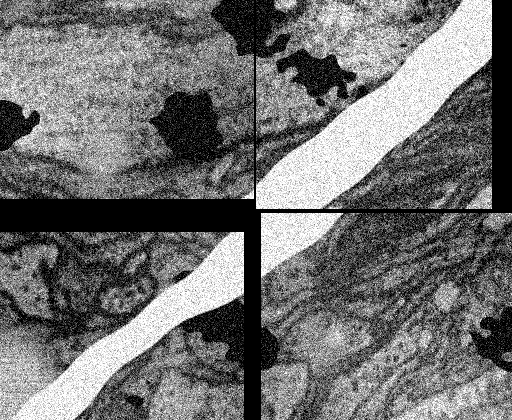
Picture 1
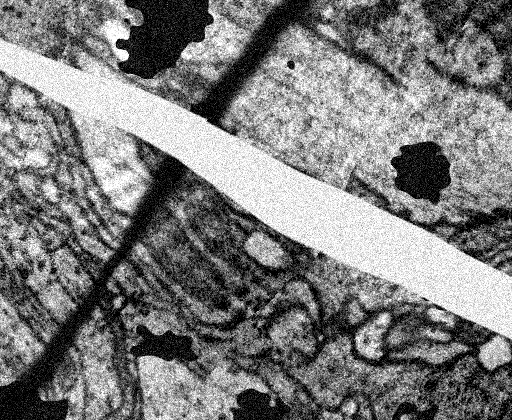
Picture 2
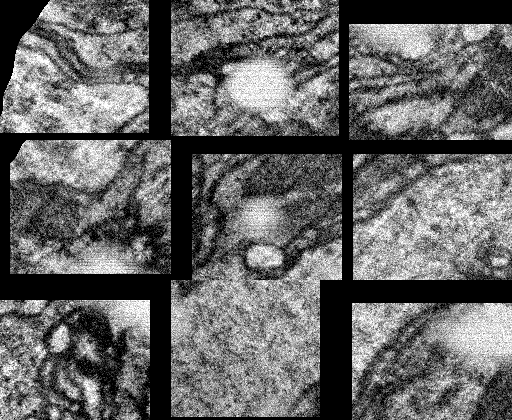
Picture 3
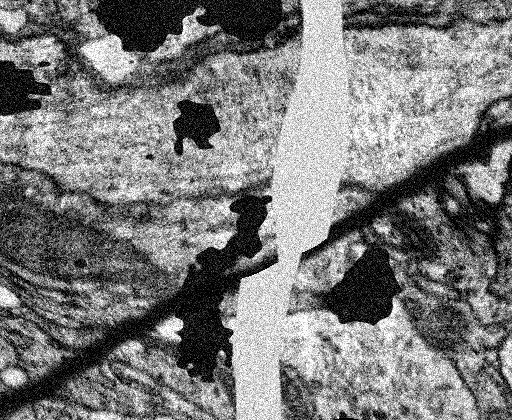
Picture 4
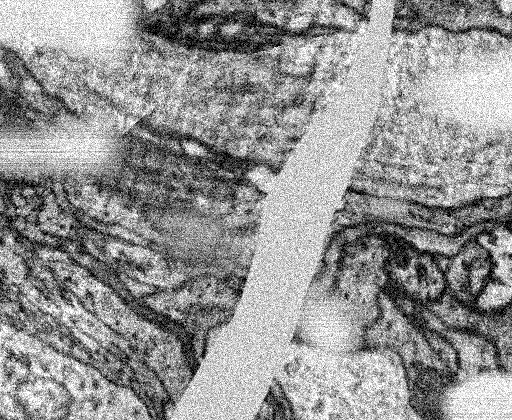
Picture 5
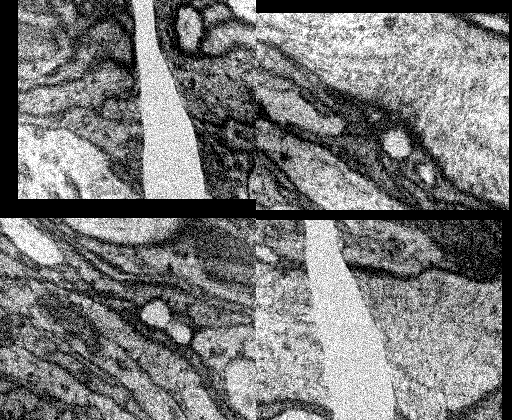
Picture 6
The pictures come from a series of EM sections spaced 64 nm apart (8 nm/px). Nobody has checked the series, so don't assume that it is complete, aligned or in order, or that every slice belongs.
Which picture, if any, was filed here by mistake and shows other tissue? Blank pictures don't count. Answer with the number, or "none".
none

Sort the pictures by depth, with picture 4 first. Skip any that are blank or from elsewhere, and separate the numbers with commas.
4, 1, 5, 3, 2, 6

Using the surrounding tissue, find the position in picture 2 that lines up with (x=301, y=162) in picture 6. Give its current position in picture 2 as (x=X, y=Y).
(x=93, y=125)

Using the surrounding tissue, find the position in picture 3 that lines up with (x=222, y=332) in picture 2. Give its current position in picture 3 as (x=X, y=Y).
(x=198, y=194)

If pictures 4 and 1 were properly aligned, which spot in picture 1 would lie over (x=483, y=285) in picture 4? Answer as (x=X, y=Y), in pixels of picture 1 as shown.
(x=57, y=359)

